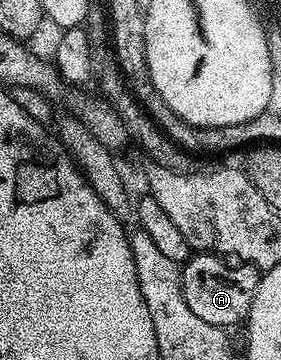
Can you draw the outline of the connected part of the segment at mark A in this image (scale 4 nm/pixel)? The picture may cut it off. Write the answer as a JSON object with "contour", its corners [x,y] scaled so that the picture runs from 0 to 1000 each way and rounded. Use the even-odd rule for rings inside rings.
{"contour":[[[758,700],[690,703],[673,725],[644,739],[644,808],[651,811],[651,839],[665,844],[665,856],[680,856],[680,867],[694,867],[694,878],[708,878],[708,889],[754,906],[819,911],[815,906],[843,906],[854,894],[861,903],[883,886],[893,844],[907,833],[907,811],[922,800],[932,753],[918,750],[911,739],[883,733],[811,739],[801,728],[811,725],[790,722]]]}

